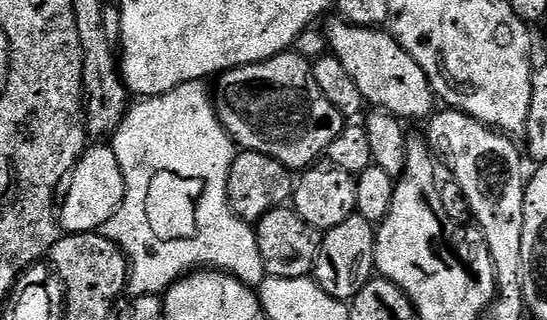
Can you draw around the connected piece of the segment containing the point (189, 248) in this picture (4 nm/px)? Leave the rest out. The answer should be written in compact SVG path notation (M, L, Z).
M205 80L184 83L180 87L176 87L159 97L148 97L134 103L138 105L131 104L127 108L126 118L122 120L122 126L120 126L117 133L113 134L112 148L116 159L120 163L120 171L124 171L126 197L116 211L116 215L112 219L108 219L108 223L102 225L100 233L101 236L107 237L110 242L118 246L119 250L124 254L125 260L126 257L130 260L130 282L127 283L126 289L130 292L129 296L131 298L139 297L145 293L165 294L166 290L179 281L181 277L201 270L203 267L216 269L223 273L230 273L233 277L240 279L251 287L261 285L262 280L267 277L264 259L260 255L260 243L258 242L255 226L249 221L241 221L230 210L230 202L226 200L230 168L236 156L236 146L234 138L226 132L221 119L218 118L215 98L212 96L211 90L210 93L206 90L206 85L207 82Z

